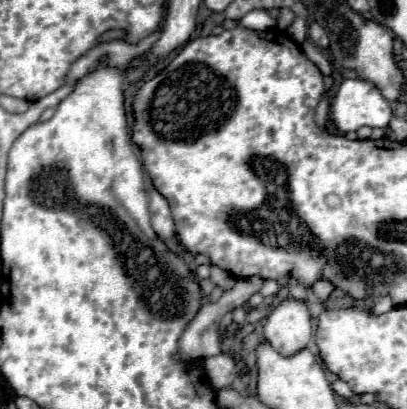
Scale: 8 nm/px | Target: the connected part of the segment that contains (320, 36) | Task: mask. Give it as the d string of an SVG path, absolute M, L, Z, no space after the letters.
M310 23L310 29L308 29L308 33L310 33L310 39L318 45L318 47L328 47L328 35L326 35L326 31L318 25L318 23Z

